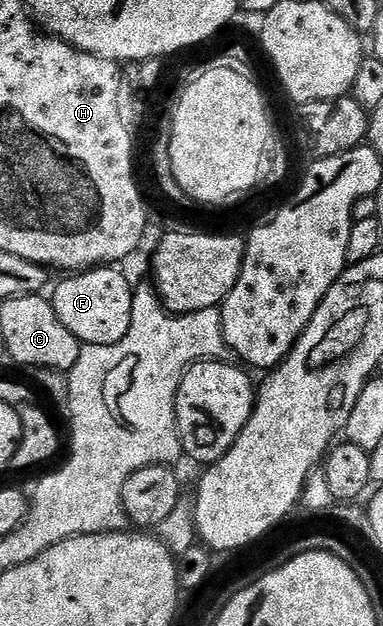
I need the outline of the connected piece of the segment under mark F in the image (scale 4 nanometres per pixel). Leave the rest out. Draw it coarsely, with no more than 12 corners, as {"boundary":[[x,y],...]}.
{"boundary":[[120,268],[73,273],[50,301],[89,346],[130,332],[133,283]]}

